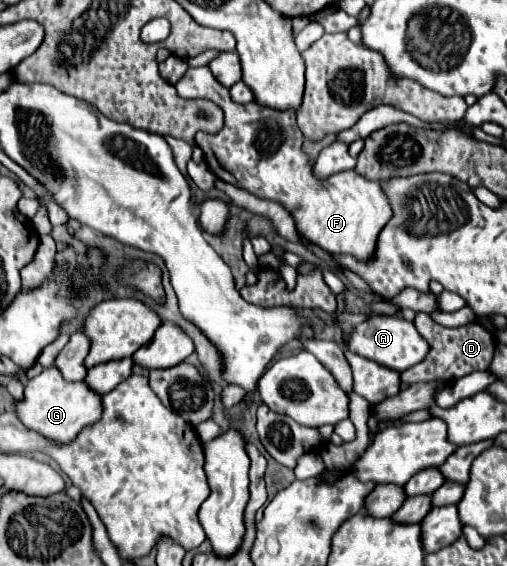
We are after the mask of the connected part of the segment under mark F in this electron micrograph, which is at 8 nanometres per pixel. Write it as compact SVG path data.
M208 66L188 68L176 90L182 98L208 98L224 110L226 120L218 134L196 134L196 142L202 146L206 164L216 178L232 182L258 198L280 202L296 218L300 232L326 252L372 260L376 236L380 236L380 228L392 218L392 204L378 182L370 182L354 170L338 172L324 182L316 180L312 164L302 152L304 136L296 124L296 116L292 112L264 108L256 102L234 104L228 88L214 80Z

